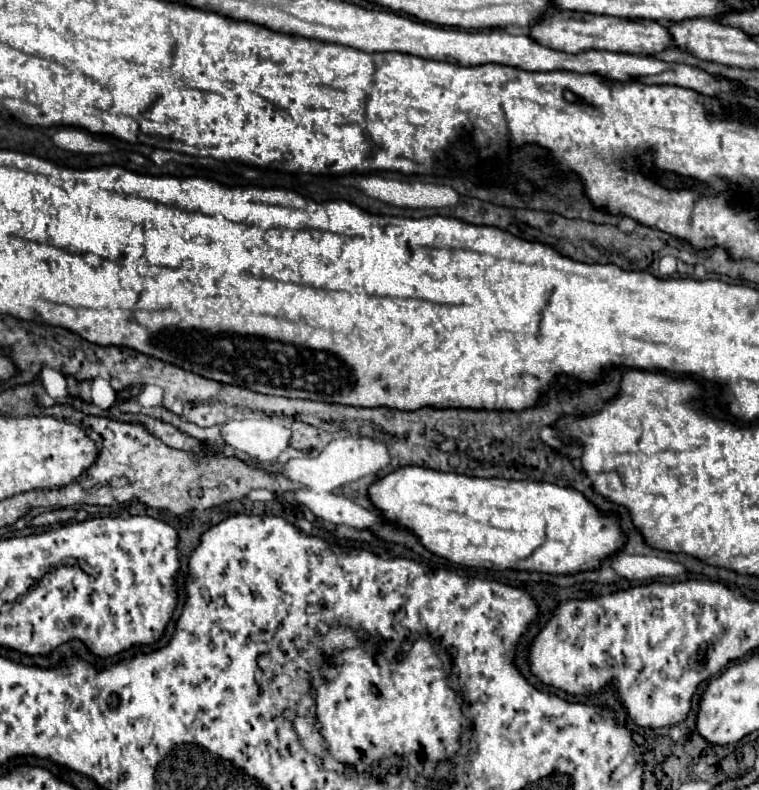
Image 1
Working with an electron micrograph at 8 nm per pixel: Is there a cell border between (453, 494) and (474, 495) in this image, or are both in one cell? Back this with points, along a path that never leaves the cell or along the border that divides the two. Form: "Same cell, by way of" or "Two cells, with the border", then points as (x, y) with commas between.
Same cell, by way of (463, 491)

